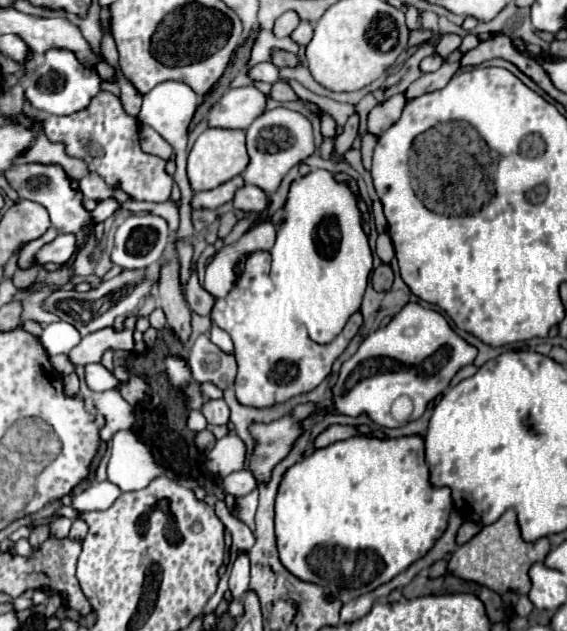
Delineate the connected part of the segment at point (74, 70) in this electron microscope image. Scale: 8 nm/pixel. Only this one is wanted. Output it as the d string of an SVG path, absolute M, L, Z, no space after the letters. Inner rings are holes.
M49 49L43 57L43 63L35 69L35 73L29 75L25 97L35 109L45 111L49 115L73 115L77 111L83 111L85 107L89 107L91 99L101 91L99 73L95 71L95 67L89 67L89 71L91 73L87 73L87 65L81 63L73 51Z

